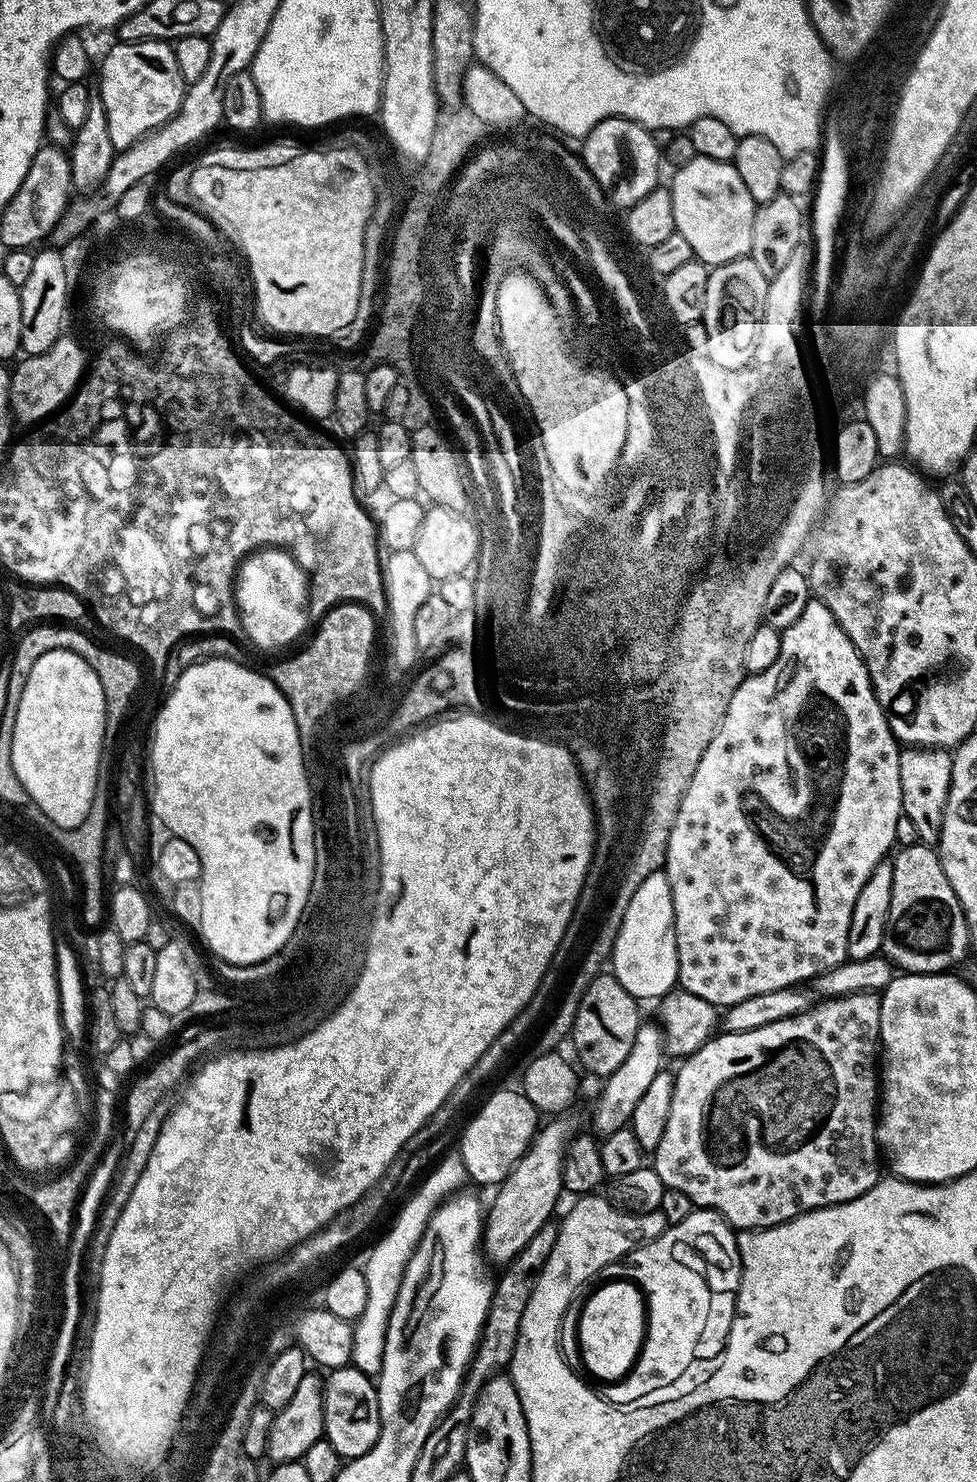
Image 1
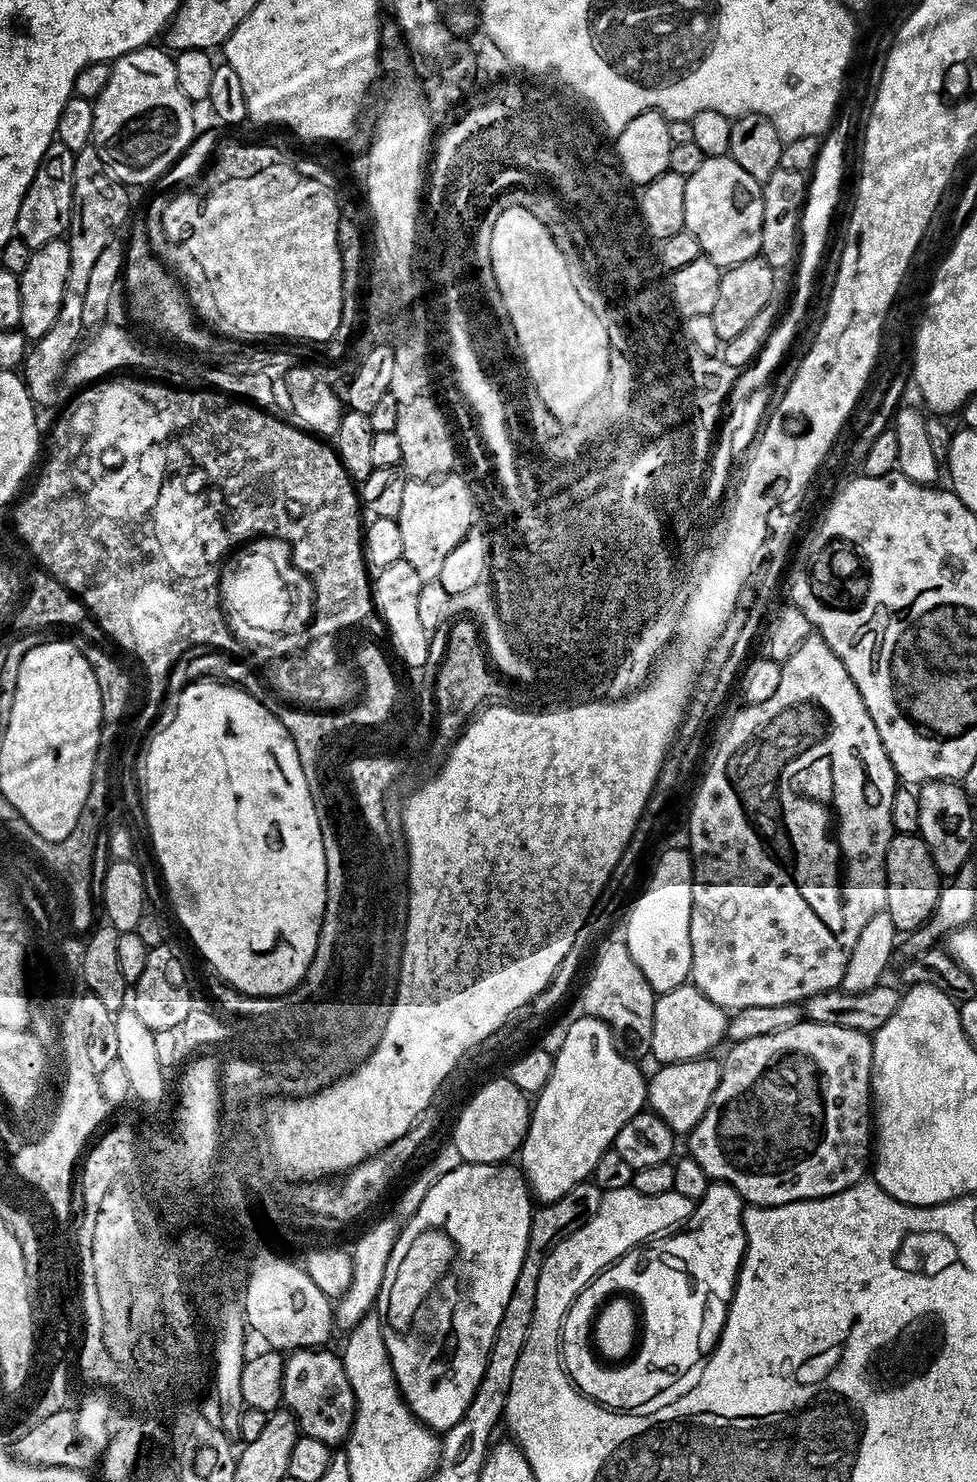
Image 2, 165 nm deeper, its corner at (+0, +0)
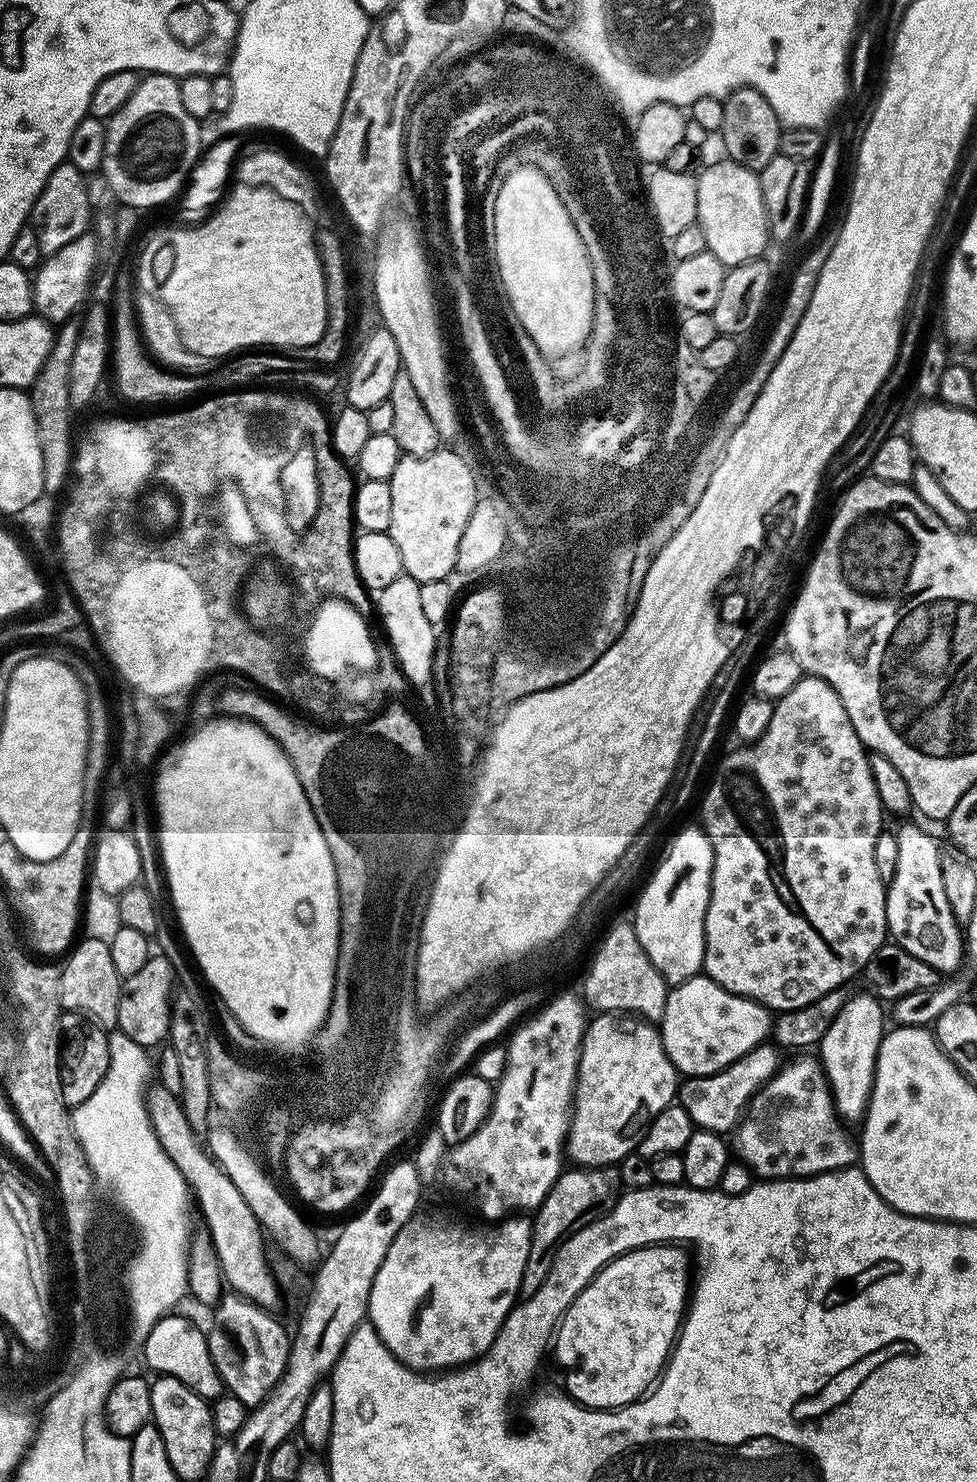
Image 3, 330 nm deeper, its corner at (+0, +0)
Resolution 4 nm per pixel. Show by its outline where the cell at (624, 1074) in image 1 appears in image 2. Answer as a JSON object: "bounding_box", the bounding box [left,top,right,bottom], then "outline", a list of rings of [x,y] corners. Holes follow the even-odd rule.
{"bounding_box":[651,982,729,1064],"outline":[[[691,982],[678,985],[674,990],[661,992],[654,1006],[654,1026],[652,1027],[651,1059],[660,1064],[673,1064],[683,1060],[698,1060],[709,1055],[711,1048],[725,1039],[728,1031],[729,1013],[714,1006],[706,994],[702,994]]]}

